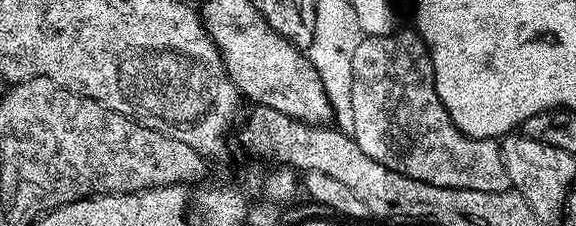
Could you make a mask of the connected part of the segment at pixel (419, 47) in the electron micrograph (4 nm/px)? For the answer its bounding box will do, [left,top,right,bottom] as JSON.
[352,29,510,192]

